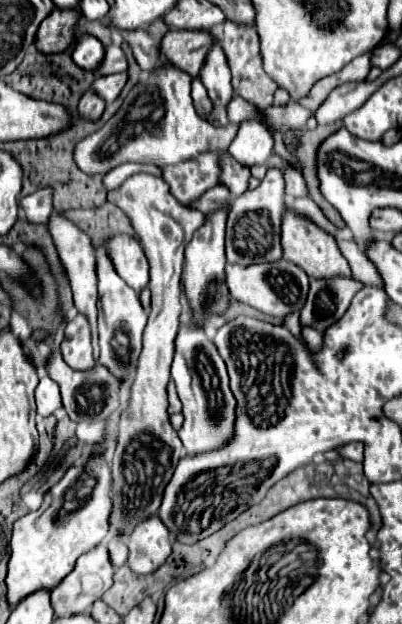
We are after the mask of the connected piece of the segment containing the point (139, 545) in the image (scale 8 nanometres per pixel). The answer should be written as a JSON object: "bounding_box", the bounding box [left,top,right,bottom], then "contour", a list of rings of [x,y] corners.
{"bounding_box":[129,515,171,575],"contour":[[[157,515],[141,523],[129,537],[129,569],[133,575],[147,575],[157,571],[171,555],[169,531]]]}

